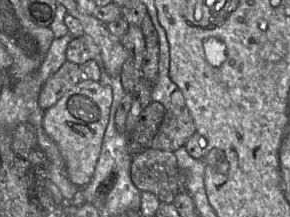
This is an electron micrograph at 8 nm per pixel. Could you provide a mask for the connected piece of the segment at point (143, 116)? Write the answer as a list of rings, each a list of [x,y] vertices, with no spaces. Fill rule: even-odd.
[[[152,101],[140,114],[135,127],[128,136],[127,150],[134,157],[148,148],[157,134],[164,119],[166,108],[159,102]]]

